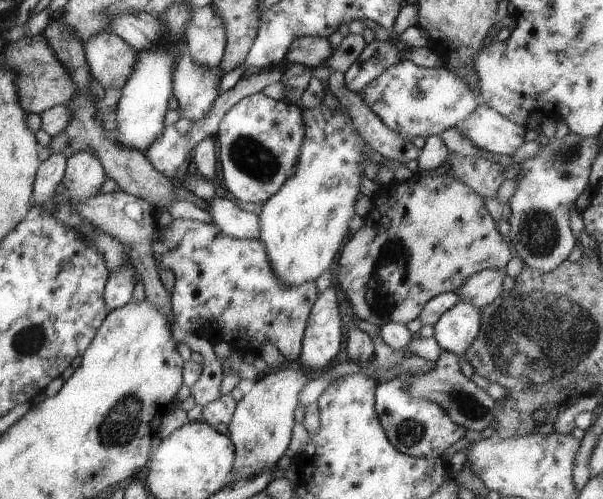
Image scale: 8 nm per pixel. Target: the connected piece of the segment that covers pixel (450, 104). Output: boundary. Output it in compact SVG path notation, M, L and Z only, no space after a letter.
M410 60L387 67L365 87L360 96L385 125L407 143L413 143L417 136L439 136L446 129L458 127L483 104L479 91L473 91L455 72L445 66L419 67Z

